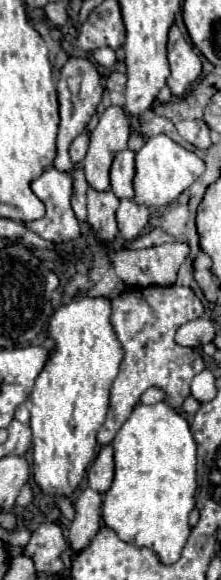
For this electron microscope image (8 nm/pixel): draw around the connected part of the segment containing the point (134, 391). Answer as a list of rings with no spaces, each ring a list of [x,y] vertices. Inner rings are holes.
[[[171,285],[171,287],[133,287],[111,299],[111,325],[123,345],[125,357],[121,361],[119,375],[111,387],[111,403],[107,421],[97,433],[99,445],[113,441],[121,425],[131,415],[139,397],[149,387],[159,387],[165,393],[165,403],[181,413],[183,401],[191,395],[191,379],[205,369],[201,355],[191,347],[181,347],[175,343],[177,329],[203,315],[203,303],[193,293],[191,287]]]

